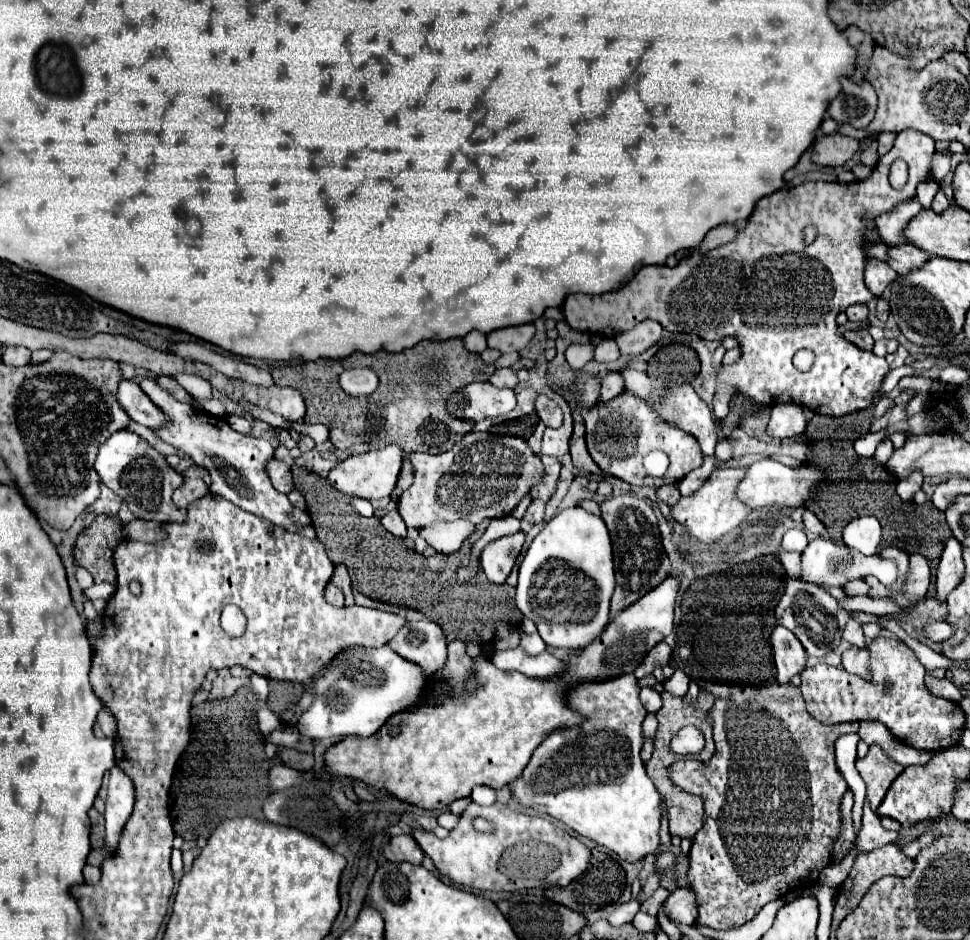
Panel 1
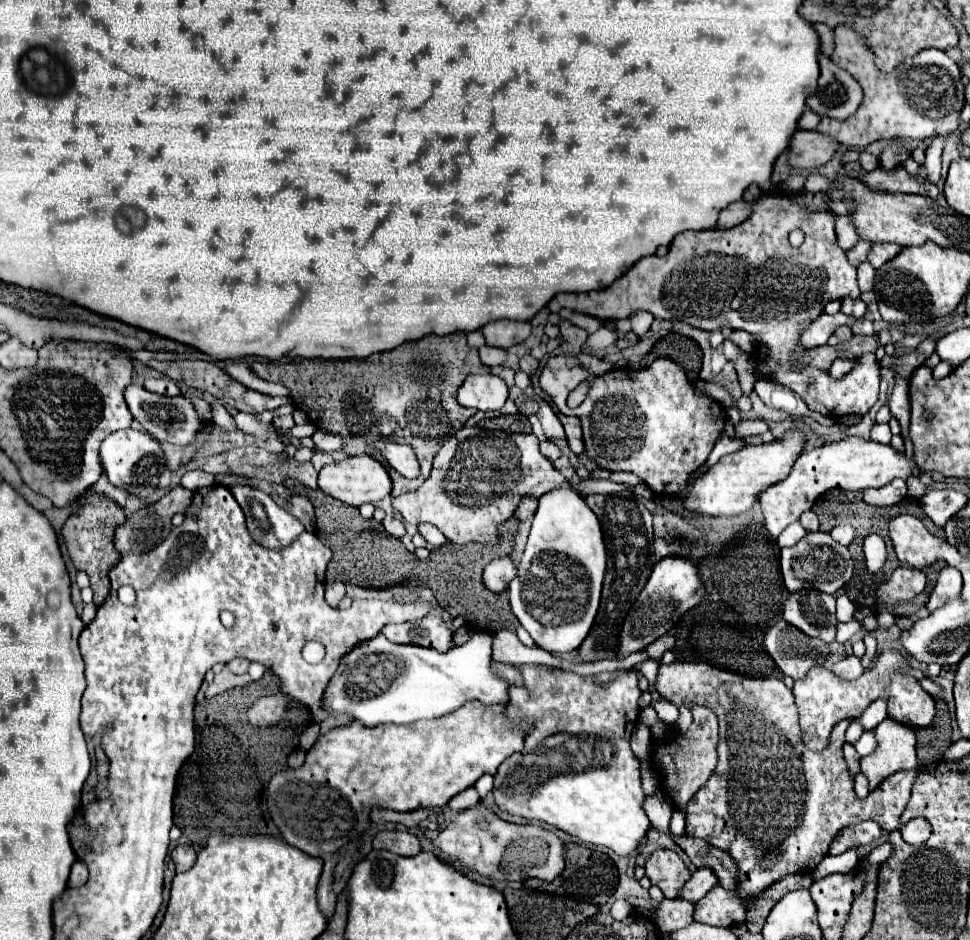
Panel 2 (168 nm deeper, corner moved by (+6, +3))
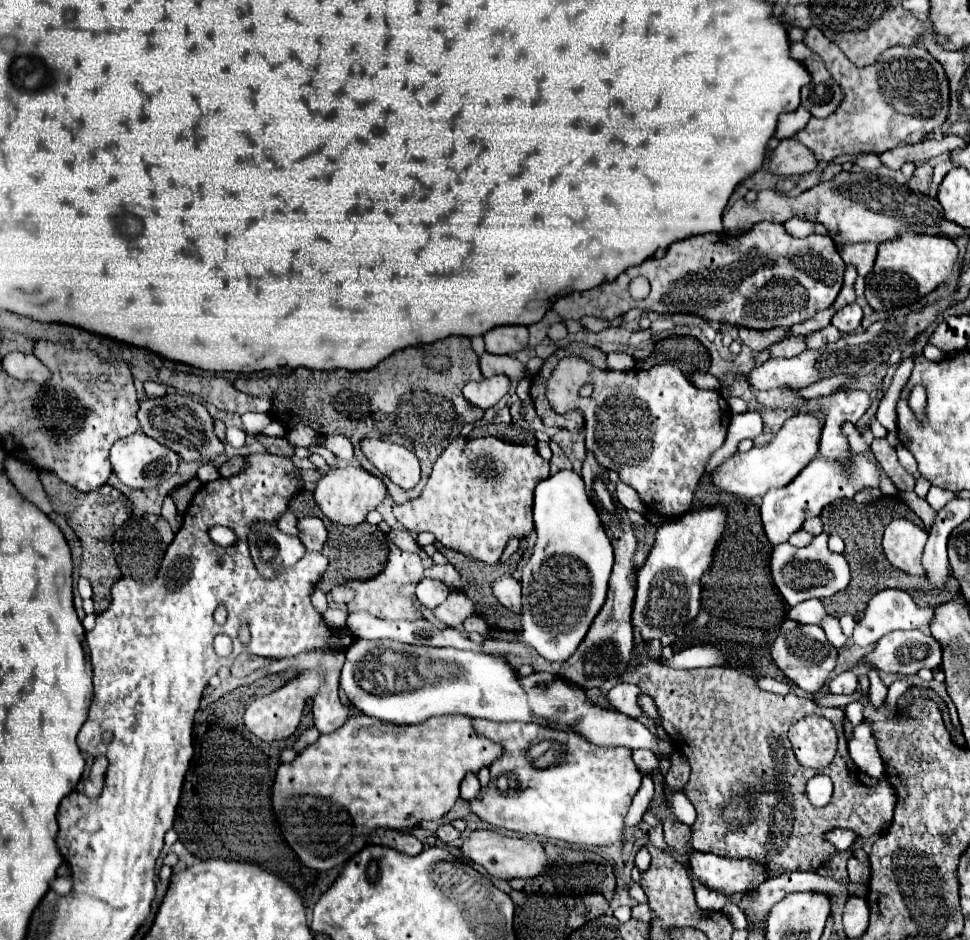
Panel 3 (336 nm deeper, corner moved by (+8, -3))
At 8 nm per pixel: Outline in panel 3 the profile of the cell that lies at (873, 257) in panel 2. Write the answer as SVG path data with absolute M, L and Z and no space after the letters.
M860 242L860 244L848 244L840 248L840 256L846 264L854 266L860 276L866 276L876 260L876 246L874 242Z

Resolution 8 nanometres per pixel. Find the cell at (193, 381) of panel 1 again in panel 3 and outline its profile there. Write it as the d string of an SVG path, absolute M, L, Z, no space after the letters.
M228 426L228 428L226 428L226 440L228 440L230 446L234 446L234 448L242 448L242 446L244 446L244 440L246 440L246 432L240 430L240 428Z

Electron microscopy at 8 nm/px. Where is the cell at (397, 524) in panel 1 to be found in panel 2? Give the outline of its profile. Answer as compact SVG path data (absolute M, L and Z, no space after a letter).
M386 514L386 518L382 520L382 524L384 524L384 528L386 528L386 532L388 534L392 534L394 538L402 538L404 536L404 524L400 522L400 518L396 518L396 516L392 516L392 514Z

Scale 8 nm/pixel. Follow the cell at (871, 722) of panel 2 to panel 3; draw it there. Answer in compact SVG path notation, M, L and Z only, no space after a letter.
M872 668L868 670L868 678L870 678L870 696L872 696L872 702L878 706L886 698L888 688L882 684L882 680L878 678L878 672L872 670Z

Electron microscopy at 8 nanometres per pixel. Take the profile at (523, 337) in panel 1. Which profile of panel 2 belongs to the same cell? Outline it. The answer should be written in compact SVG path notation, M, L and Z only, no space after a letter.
M496 320L482 328L486 344L496 348L510 348L514 344L524 342L530 336L530 322L512 322L512 320Z

